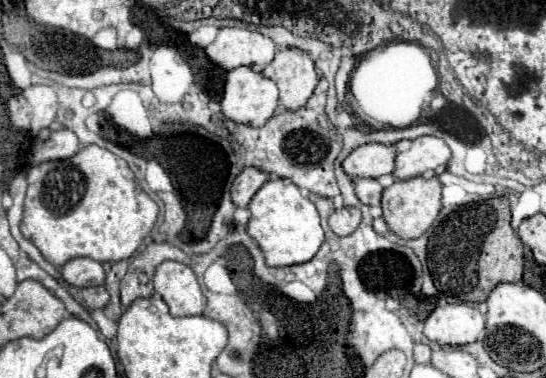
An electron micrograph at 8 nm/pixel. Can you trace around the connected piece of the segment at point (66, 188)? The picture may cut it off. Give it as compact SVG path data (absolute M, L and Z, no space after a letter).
M85 146L73 158L31 166L27 172L27 184L21 232L39 248L41 256L59 270L59 274L63 264L77 256L87 256L99 262L127 260L151 232L159 212L157 204L137 188L135 174L127 162L101 146Z

